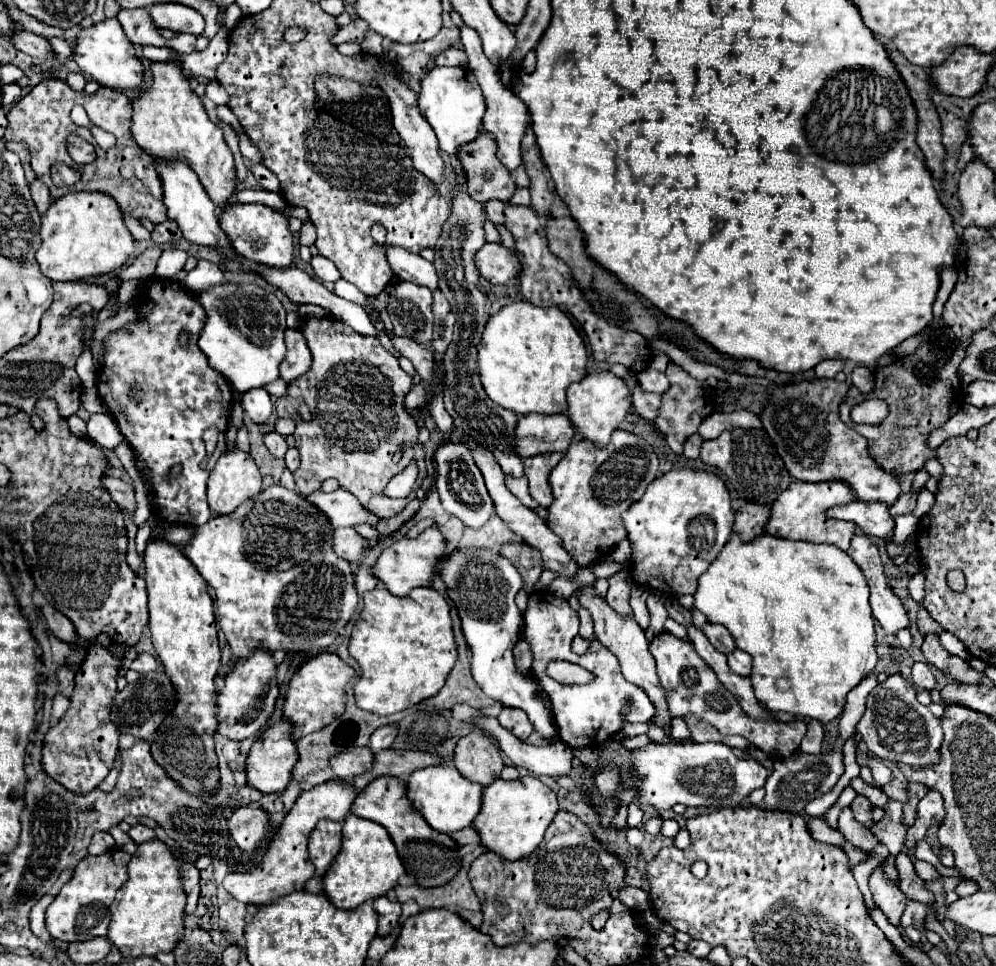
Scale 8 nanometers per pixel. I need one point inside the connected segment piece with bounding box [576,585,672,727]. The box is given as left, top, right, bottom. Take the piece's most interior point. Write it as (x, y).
(622, 635)

